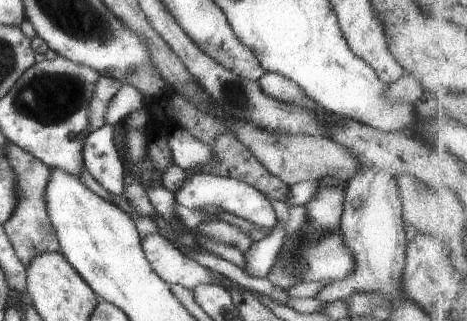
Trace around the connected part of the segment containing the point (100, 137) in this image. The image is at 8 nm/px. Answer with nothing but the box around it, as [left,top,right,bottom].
[82,125,123,195]

